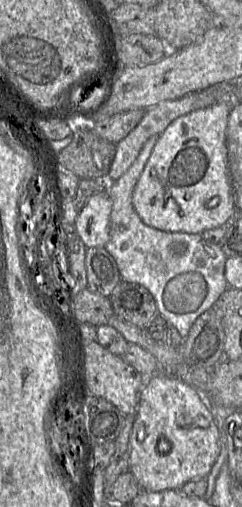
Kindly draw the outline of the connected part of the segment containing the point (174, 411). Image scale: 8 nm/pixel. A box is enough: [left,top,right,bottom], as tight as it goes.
[129,374,220,490]

